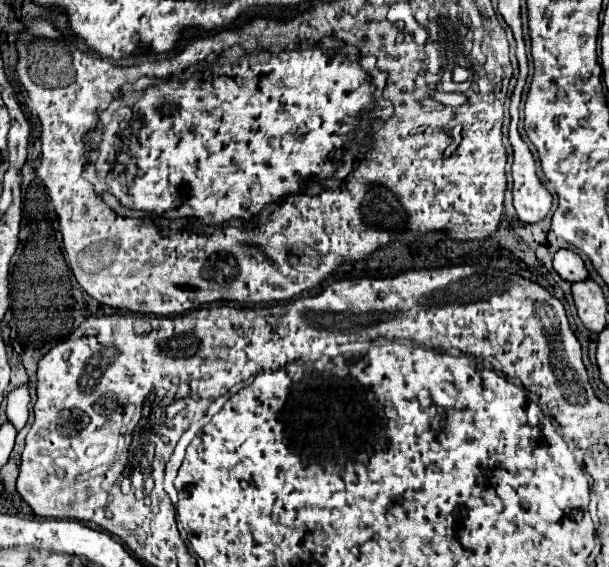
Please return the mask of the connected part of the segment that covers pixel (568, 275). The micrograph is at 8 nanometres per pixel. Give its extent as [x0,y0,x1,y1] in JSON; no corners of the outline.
[553,248,587,282]

